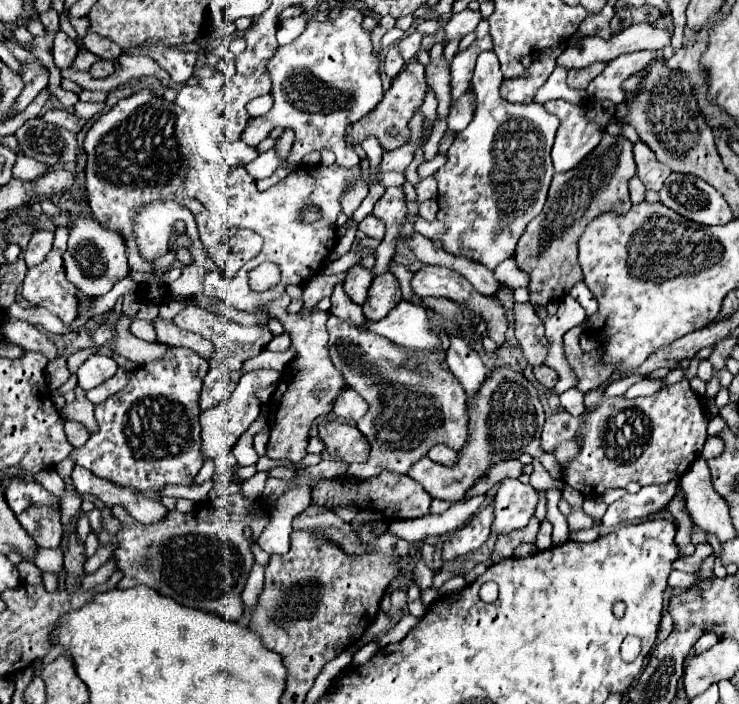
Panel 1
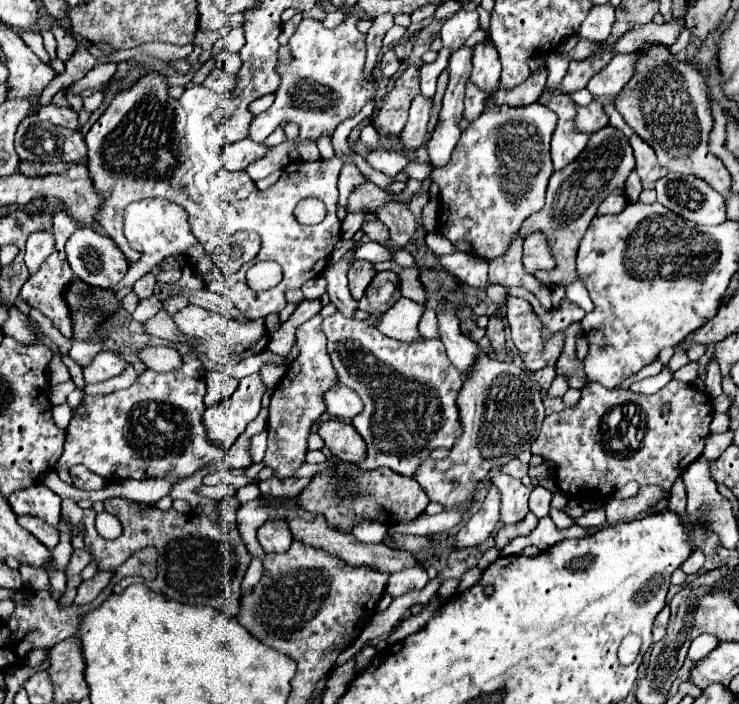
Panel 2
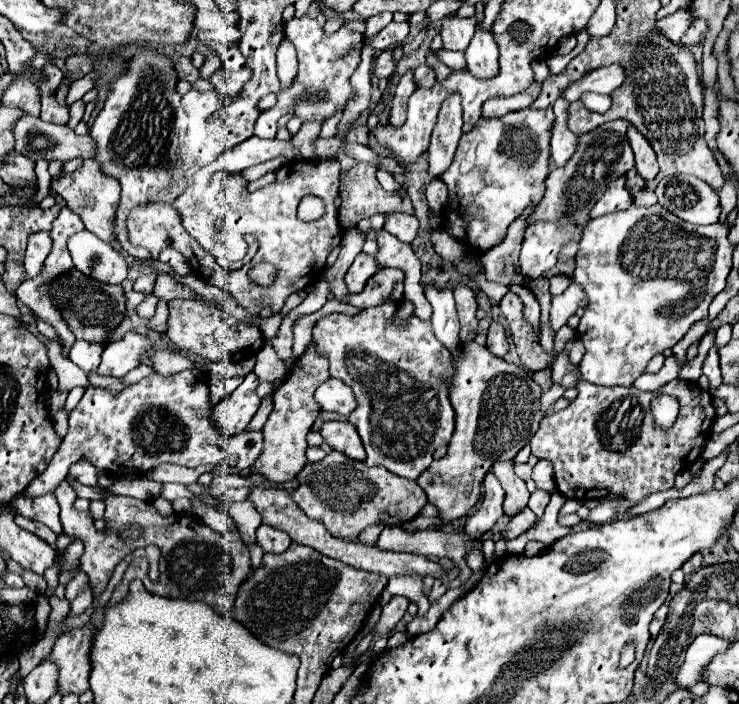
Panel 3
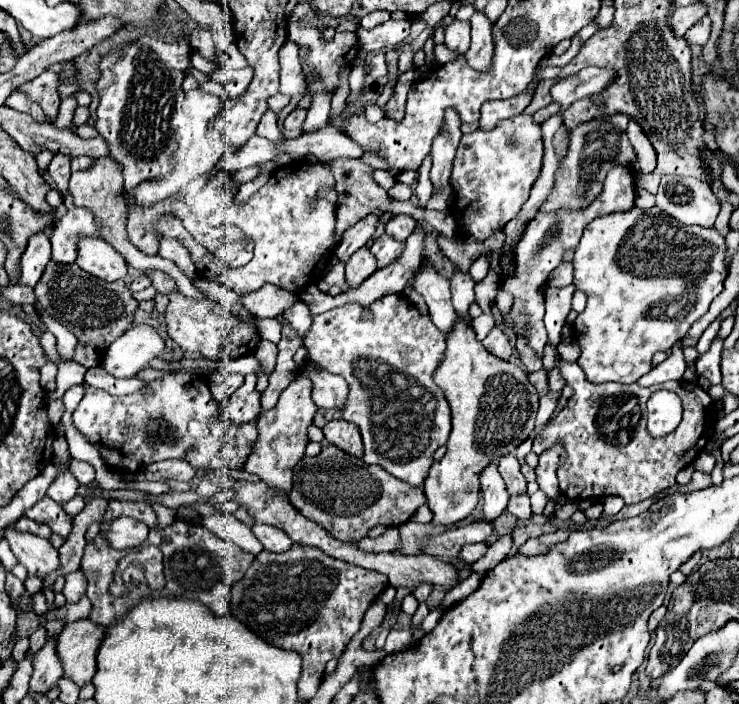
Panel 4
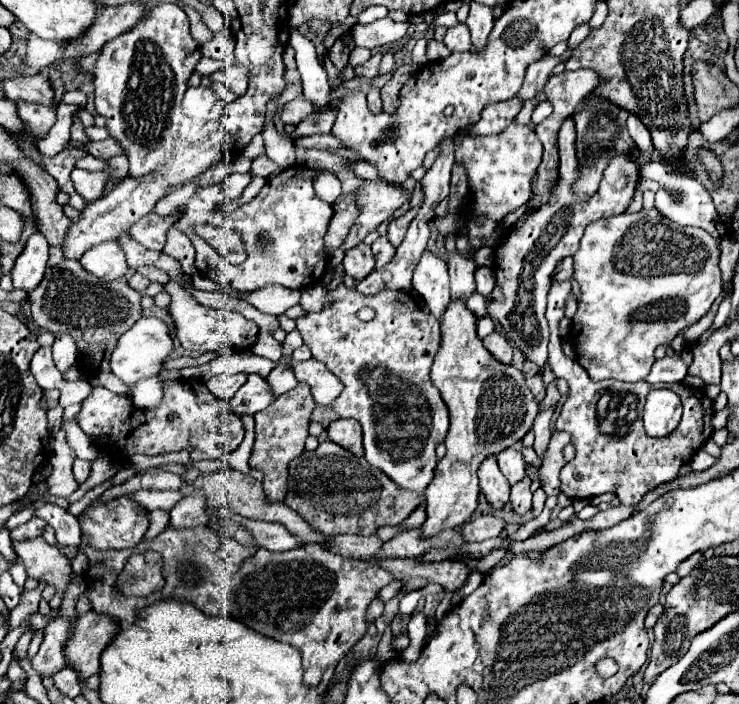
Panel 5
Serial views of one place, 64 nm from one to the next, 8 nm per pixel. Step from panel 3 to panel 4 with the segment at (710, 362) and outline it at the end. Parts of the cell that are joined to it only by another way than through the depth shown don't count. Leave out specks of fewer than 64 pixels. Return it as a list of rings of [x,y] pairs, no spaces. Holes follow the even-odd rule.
[[[716,336],[710,344],[710,350],[696,358],[696,374],[710,380],[710,384],[720,384],[720,352],[722,352],[722,338]]]

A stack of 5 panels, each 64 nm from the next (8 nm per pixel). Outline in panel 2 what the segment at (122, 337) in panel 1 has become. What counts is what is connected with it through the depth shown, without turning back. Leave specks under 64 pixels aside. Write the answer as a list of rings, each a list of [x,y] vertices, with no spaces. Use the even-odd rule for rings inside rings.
[[[158,346],[158,348],[144,348],[140,352],[142,362],[156,370],[156,372],[168,372],[168,370],[176,370],[182,366],[182,358],[180,352],[168,346]]]

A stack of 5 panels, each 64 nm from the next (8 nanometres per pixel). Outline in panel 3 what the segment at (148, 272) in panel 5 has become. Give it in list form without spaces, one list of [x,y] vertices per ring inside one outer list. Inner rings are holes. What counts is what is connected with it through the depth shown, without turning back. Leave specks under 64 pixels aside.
[[[158,274],[156,278],[156,286],[152,290],[154,296],[162,298],[162,300],[174,300],[174,298],[198,298],[188,286],[176,282],[172,276],[168,274]]]

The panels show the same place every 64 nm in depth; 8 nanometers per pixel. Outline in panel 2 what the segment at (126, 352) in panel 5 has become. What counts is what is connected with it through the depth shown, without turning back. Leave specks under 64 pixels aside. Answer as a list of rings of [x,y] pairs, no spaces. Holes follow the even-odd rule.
[[[106,350],[106,352],[100,352],[88,368],[84,368],[84,380],[86,382],[108,380],[122,374],[126,368],[128,368],[128,362],[122,358],[120,350]]]

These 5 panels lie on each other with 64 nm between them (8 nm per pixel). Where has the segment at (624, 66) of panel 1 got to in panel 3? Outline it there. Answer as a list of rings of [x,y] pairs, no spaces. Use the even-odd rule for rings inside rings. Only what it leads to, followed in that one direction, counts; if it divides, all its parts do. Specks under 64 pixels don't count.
[[[618,64],[596,68],[592,72],[586,72],[580,80],[568,84],[568,88],[562,90],[562,98],[568,102],[578,100],[584,92],[598,92],[598,94],[612,94],[620,82],[624,80],[624,70]]]

